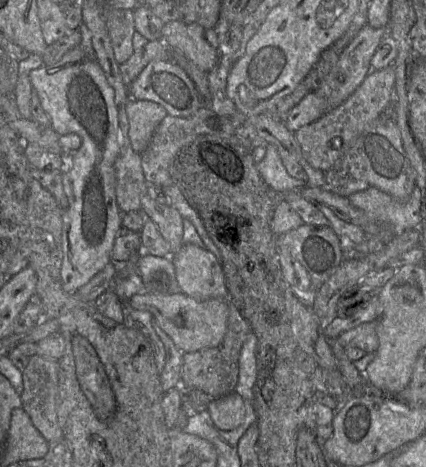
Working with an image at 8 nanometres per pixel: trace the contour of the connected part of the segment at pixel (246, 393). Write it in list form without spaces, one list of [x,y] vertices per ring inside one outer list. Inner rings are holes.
[[[250,333],[242,345],[238,360],[238,381],[234,392],[243,400],[253,400],[253,388],[256,382],[257,337]]]

